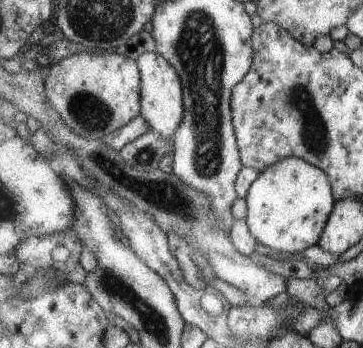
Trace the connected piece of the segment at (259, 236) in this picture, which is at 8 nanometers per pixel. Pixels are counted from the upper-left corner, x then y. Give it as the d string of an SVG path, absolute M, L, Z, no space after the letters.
M299 157L284 158L261 173L245 200L245 219L259 244L279 253L291 254L302 253L309 246L319 245L337 202L327 173Z

